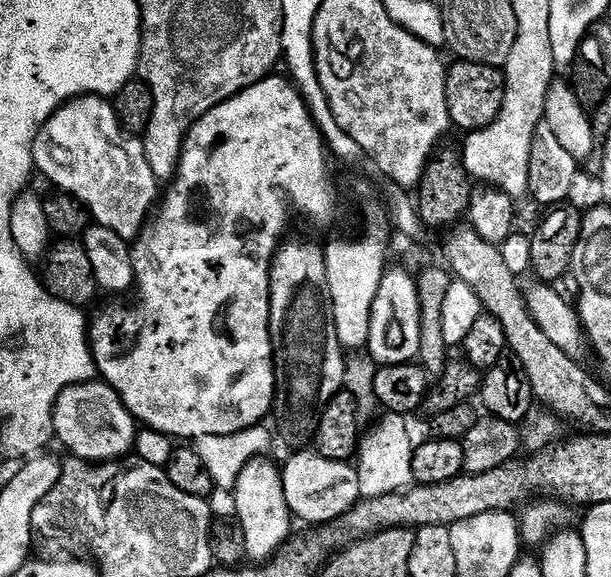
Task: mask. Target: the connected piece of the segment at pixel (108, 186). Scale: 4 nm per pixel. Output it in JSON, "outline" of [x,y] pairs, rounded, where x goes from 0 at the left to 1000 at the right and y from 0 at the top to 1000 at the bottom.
{"outline":[[[124,163],[116,172],[101,175],[62,217],[57,243],[47,258],[47,277],[56,289],[57,284],[64,289],[64,298],[74,310],[90,317],[88,324],[95,331],[111,333],[115,340],[133,348],[154,386],[177,393],[206,419],[219,418],[234,400],[236,388],[242,386],[244,369],[257,347],[257,314],[250,295],[244,295],[244,281],[237,281],[232,241],[203,225],[180,172],[162,163]]]}

